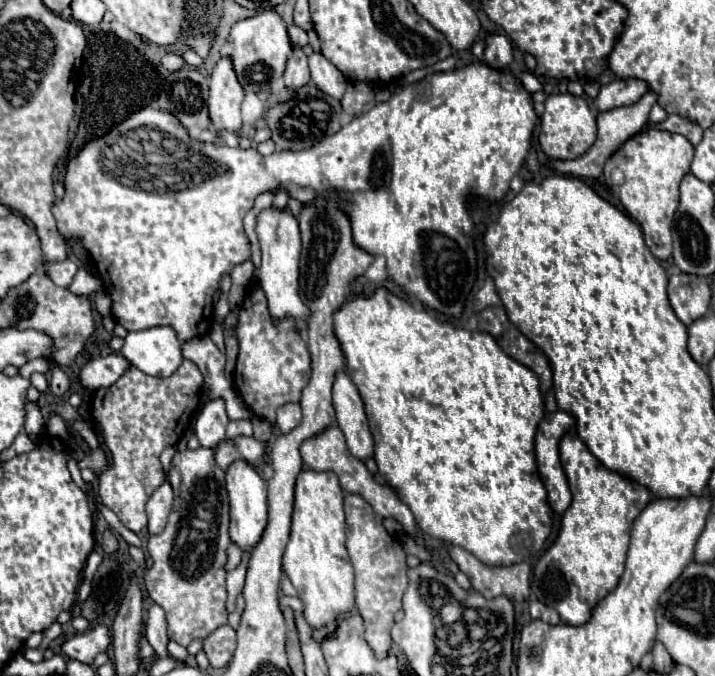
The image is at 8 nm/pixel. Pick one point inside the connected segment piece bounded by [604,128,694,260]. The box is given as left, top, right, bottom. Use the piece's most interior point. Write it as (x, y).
(646, 172)

